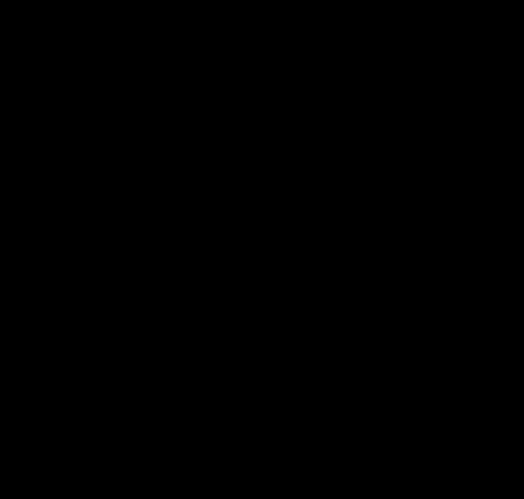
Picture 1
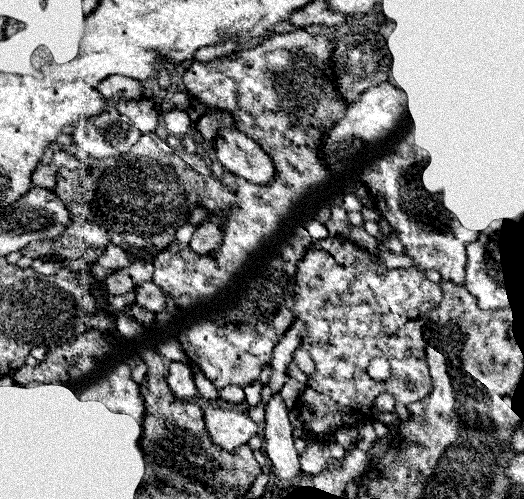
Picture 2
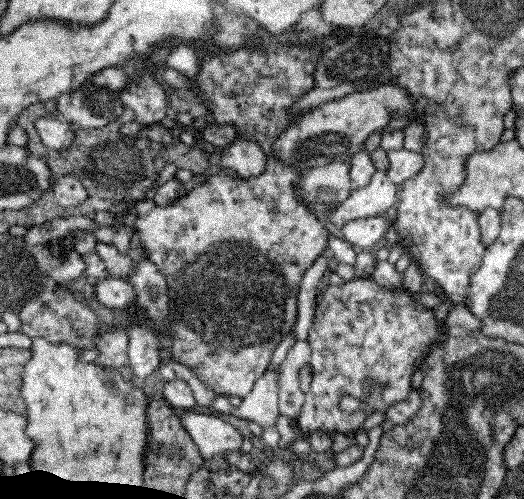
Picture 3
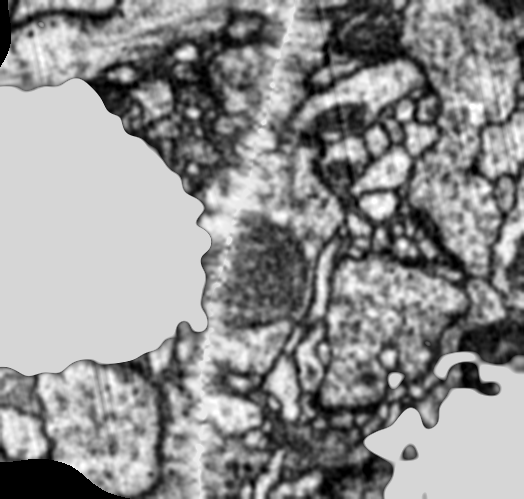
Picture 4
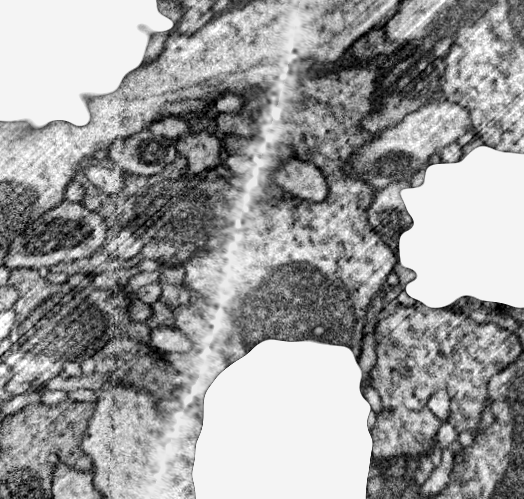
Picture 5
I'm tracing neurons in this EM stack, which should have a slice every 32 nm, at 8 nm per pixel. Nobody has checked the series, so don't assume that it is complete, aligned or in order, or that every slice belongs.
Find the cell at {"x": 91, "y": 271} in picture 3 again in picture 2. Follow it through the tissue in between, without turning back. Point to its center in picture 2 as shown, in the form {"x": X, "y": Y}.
{"x": 142, "y": 315}

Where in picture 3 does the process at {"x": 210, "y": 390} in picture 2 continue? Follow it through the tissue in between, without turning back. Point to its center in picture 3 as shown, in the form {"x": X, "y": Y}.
{"x": 262, "y": 406}

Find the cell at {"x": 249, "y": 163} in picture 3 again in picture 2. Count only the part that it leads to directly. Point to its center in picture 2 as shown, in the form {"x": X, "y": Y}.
{"x": 235, "y": 152}

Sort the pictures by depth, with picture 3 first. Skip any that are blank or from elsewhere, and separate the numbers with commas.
3, 4, 5, 2

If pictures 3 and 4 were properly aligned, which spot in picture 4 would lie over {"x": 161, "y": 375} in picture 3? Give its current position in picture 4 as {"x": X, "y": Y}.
{"x": 179, "y": 369}

